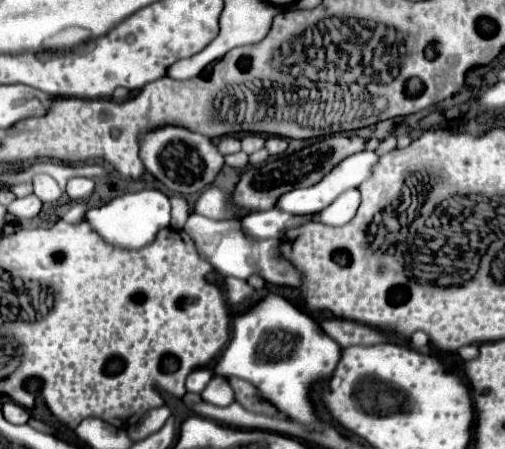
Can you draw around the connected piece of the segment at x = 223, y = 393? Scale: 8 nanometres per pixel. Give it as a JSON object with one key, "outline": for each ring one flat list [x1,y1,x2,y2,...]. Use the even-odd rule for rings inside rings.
{"outline":[[267,293,253,307,241,311,233,319,233,337,221,359,215,363,217,373,207,389,201,393,203,401,225,407,233,403,233,389,229,389,225,377,239,377,253,383,277,409,291,415,297,421,317,421,313,409,313,383,329,381,341,357,341,345,331,339,319,323,291,305,277,293]]}

